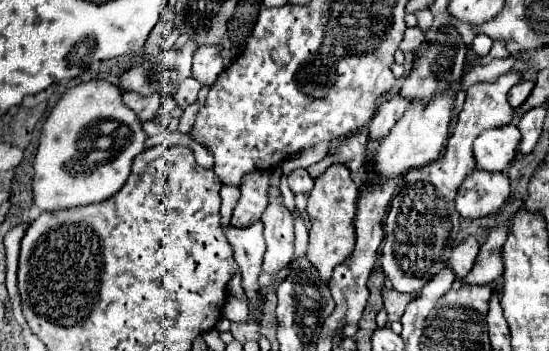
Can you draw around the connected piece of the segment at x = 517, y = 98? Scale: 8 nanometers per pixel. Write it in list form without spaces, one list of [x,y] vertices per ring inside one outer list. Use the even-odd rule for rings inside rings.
[[[519,82],[519,84],[515,84],[511,90],[509,90],[509,104],[513,106],[513,108],[519,108],[525,100],[527,100],[527,96],[529,96],[529,92],[533,90],[533,82]]]

